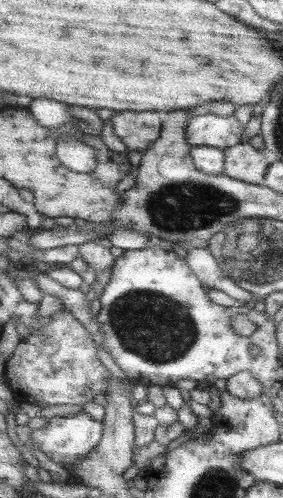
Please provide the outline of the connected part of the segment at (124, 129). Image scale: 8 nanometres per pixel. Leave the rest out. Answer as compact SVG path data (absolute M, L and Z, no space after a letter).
M123 111L111 117L115 135L125 143L125 147L147 151L155 141L161 139L163 123L159 113L133 113Z

